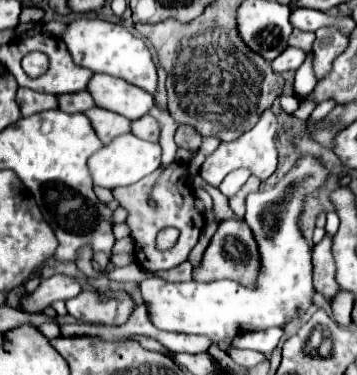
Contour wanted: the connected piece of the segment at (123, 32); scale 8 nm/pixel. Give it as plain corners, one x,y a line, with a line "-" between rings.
77,18
67,24
65,32
61,34
61,40
65,42
73,62
77,66
89,68
93,72
103,72
109,76
119,76
133,86
139,86
147,90
151,96
157,94
157,74
155,74
155,62
149,54
149,48
145,42
137,36
133,36
125,26
113,24
101,18

